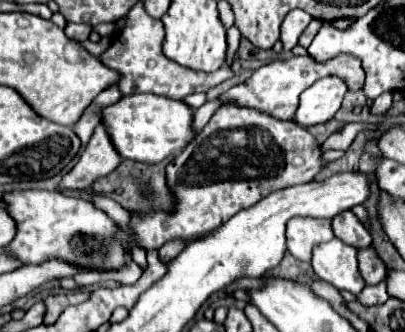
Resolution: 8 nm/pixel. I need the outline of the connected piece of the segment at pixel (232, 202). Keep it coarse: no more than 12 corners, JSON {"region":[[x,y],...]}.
{"region":[[222,104],[166,168],[150,250],[204,236],[324,166],[292,120]]}

